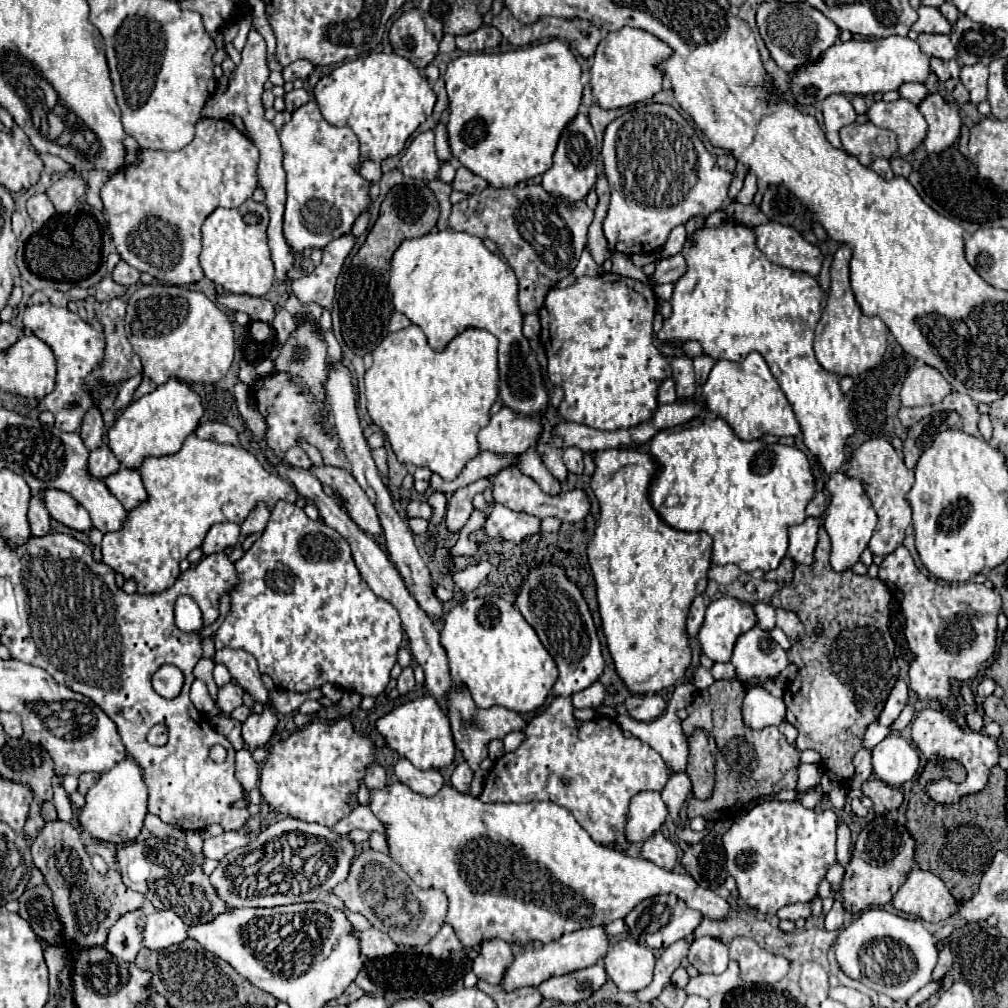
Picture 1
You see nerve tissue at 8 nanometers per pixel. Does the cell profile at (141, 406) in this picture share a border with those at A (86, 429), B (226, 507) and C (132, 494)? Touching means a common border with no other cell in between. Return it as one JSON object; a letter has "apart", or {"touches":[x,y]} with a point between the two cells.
{"A":{"touches":[104,436]},"B":{"touches":[166,454]},"C":{"touches":[129,467]}}

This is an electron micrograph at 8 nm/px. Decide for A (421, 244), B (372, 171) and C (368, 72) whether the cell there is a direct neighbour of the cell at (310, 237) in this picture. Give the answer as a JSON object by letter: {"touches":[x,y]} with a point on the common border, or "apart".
{"A":"apart","B":{"touches":[362,175]},"C":{"touches":[339,126]}}

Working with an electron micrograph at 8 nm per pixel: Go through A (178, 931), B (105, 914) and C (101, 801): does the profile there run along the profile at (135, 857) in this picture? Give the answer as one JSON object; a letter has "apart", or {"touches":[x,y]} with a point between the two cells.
{"A":{"touches":[175,913]},"B":{"touches":[127,887]},"C":{"touches":[125,842]}}

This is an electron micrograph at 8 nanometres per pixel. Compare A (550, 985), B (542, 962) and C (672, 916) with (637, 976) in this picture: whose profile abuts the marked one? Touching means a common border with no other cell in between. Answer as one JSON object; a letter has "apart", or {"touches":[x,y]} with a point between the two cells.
{"A":{"touches":[604,970]},"B":{"touches":[606,952]},"C":{"touches":[642,944]}}

